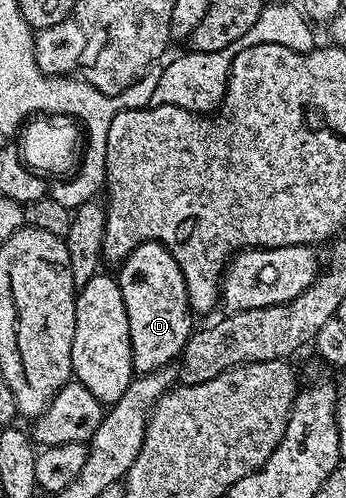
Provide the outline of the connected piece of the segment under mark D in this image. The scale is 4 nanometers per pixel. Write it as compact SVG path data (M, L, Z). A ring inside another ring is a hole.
M148 240L126 260L120 261L121 273L115 279L127 306L127 322L131 334L131 358L134 373L154 372L170 367L180 357L185 343L194 331L194 313L189 307L189 295L179 262L159 242Z

